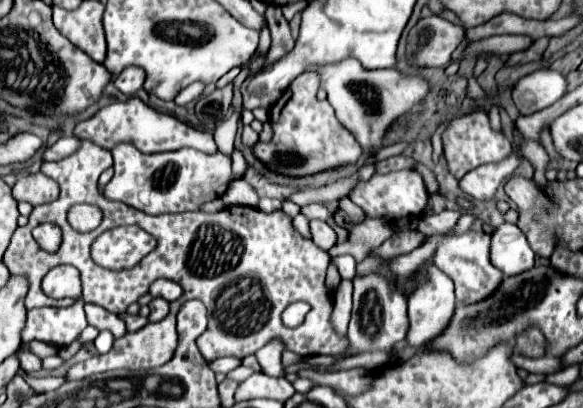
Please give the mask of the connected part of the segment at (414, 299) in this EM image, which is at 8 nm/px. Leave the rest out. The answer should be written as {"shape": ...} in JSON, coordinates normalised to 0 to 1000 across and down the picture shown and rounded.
{"shape":[[[738,647],[731,676],[717,676],[717,706],[700,730],[700,779],[703,779],[703,809],[696,824],[696,838],[710,853],[727,853],[738,843],[762,804],[768,804],[775,784],[775,765],[782,760],[782,730],[779,730],[779,696],[775,686],[755,667],[744,647]]]}

